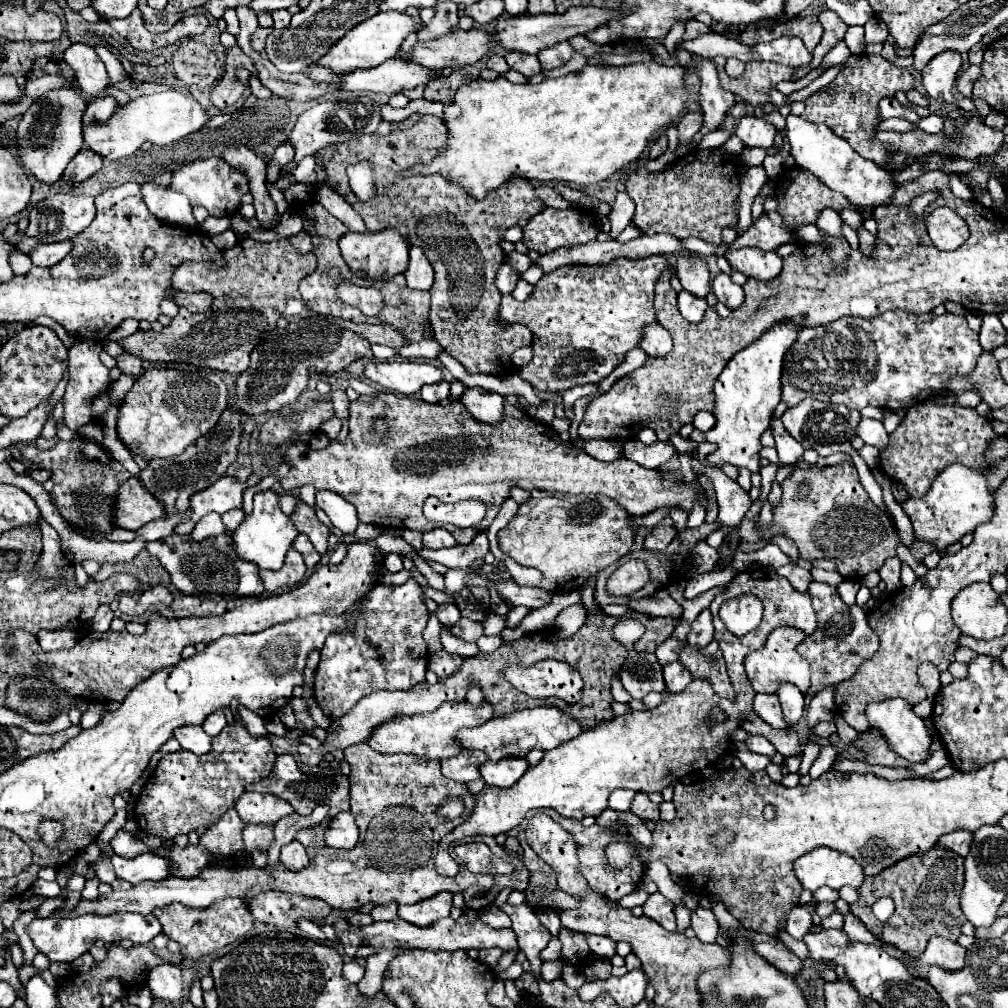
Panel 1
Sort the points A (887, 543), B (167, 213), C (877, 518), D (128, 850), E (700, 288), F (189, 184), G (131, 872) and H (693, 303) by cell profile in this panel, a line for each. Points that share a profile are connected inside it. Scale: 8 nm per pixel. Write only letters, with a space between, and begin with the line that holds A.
A C
B
D
E
F
G
H

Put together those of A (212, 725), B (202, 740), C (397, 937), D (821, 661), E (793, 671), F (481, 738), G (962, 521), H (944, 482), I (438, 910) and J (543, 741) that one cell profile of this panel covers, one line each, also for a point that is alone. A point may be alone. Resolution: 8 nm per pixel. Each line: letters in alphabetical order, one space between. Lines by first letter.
A
B
C
D
E
F J
G H
I

